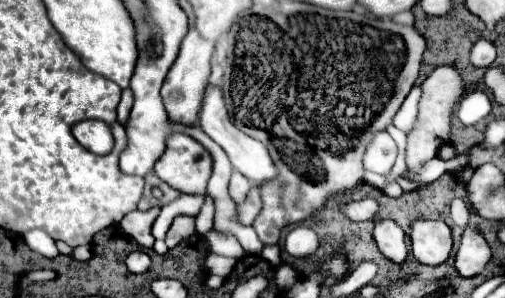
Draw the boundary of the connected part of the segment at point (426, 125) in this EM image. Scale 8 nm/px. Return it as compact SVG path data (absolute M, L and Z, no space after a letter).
M447 65L438 66L422 82L422 98L418 104L418 116L416 116L414 128L408 132L408 144L406 144L406 162L408 164L420 164L428 158L434 158L438 146L449 142L453 106L464 92L464 83L460 74Z

